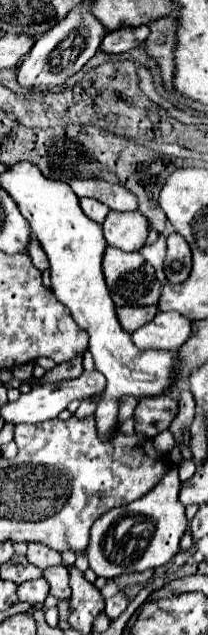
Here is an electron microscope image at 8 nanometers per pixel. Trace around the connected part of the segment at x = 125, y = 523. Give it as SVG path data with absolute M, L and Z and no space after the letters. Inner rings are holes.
M169 461L169 471L161 477L155 489L129 505L109 509L91 527L91 539L87 547L89 567L105 579L113 579L123 573L135 573L165 565L177 551L179 541L187 529L185 507L179 501L179 475L175 463Z

